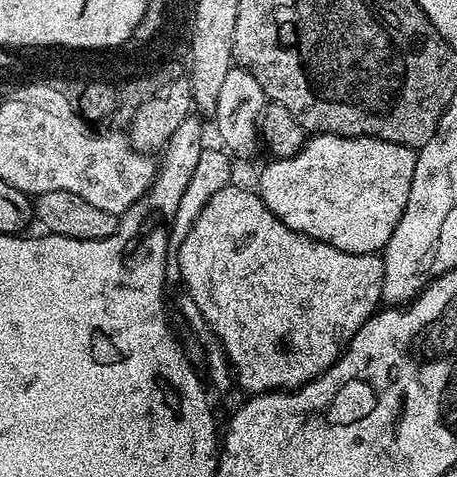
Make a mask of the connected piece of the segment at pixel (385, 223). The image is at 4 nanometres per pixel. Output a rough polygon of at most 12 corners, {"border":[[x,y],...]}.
{"border":[[308,137],[259,174],[289,228],[379,254],[409,204],[417,154]]}

